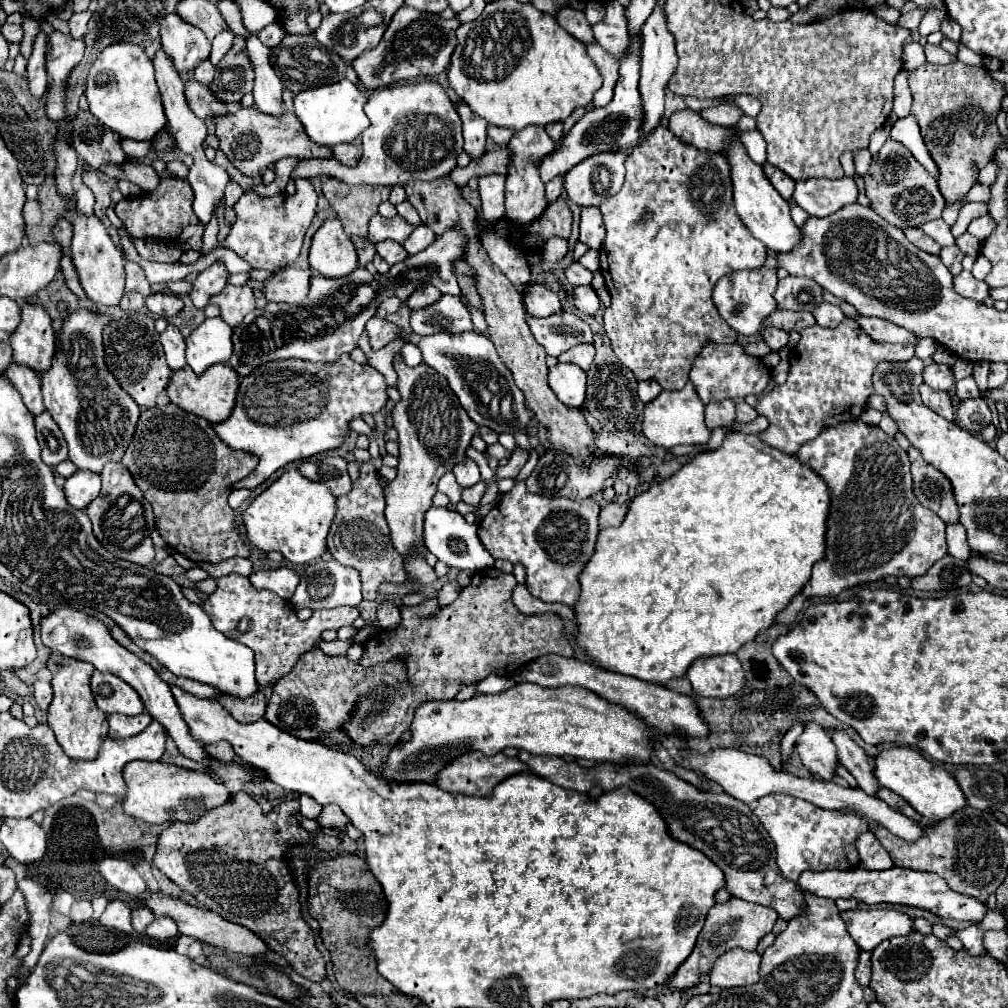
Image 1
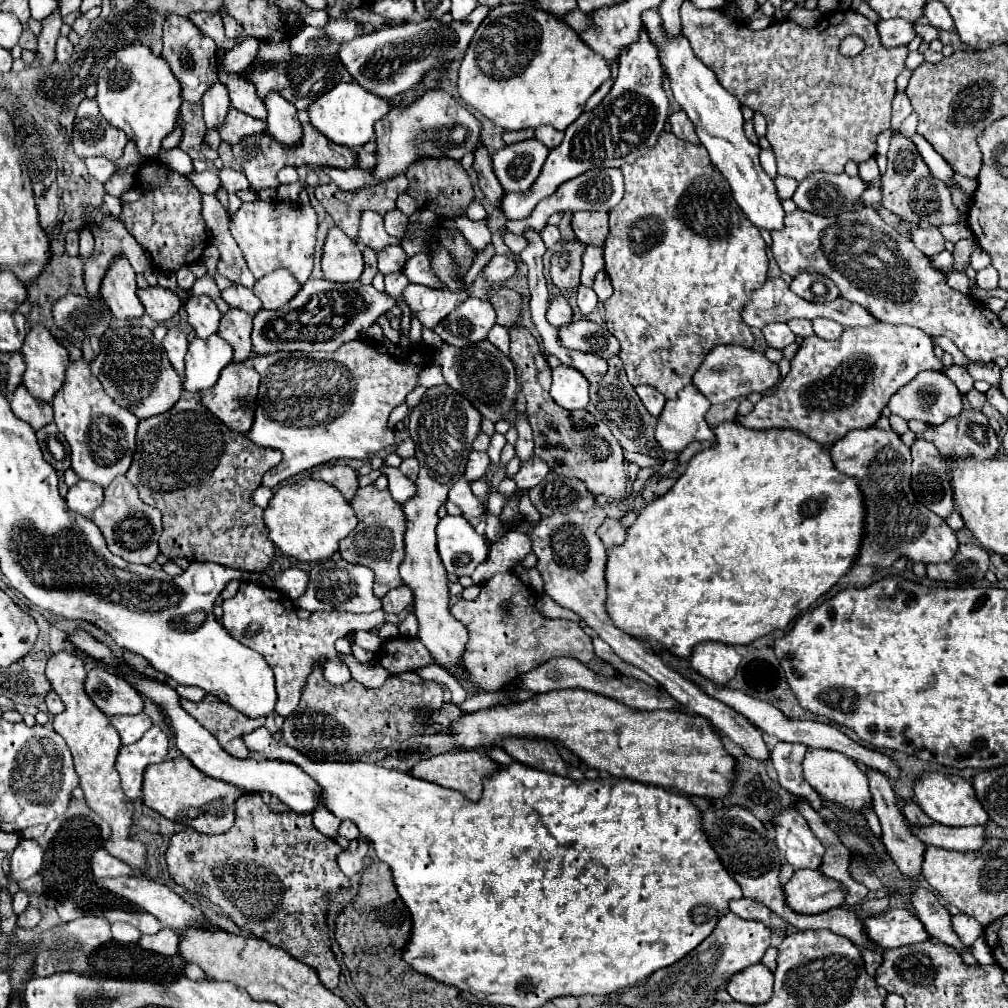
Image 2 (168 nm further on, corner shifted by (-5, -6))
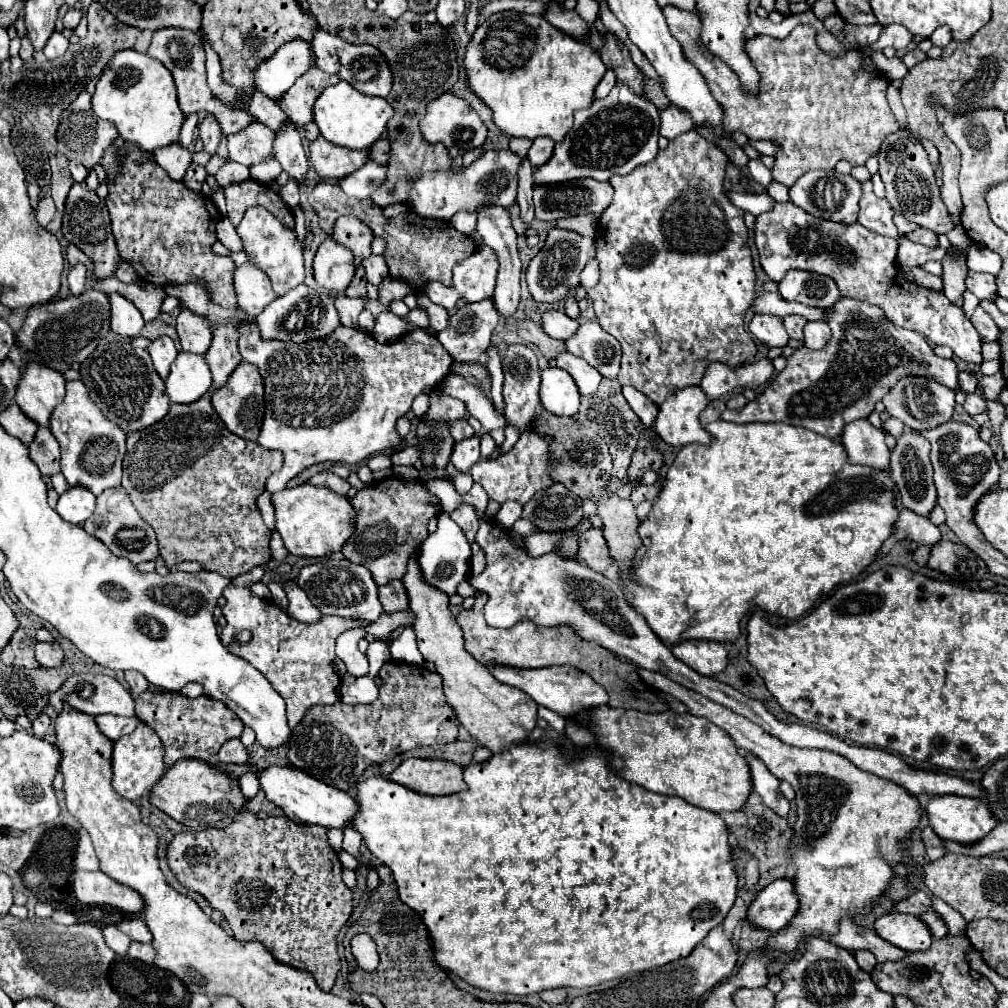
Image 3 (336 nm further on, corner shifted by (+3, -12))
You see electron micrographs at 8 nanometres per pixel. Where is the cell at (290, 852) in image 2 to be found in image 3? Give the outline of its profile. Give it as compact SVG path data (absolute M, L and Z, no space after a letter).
M242 809L226 829L178 833L168 845L168 863L186 887L198 891L226 917L234 939L260 941L276 961L310 971L322 991L332 989L340 971L336 937L352 913L352 891L342 883L342 863L328 845L324 827L298 825L288 817L260 819Z

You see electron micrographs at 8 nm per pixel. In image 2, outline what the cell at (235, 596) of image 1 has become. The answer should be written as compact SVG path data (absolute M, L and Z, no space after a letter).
M242 581L240 591L222 603L222 625L228 631L230 637L240 641L242 645L258 651L270 669L274 671L276 679L276 691L278 691L278 703L276 703L276 713L282 717L288 717L300 701L300 689L306 683L306 677L310 675L314 663L318 659L326 659L324 663L324 677L326 681L334 685L342 685L350 681L350 671L348 667L338 661L334 641L340 637L348 637L352 631L370 631L376 625L384 623L384 611L374 611L368 615L356 615L348 611L316 611L310 615L310 619L302 621L298 619L294 611L294 603L286 599L276 589L258 585L254 581Z

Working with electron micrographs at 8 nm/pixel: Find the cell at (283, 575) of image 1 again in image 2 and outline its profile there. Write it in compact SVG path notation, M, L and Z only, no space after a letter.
M296 567L286 569L272 577L272 587L290 597L292 601L296 601L306 591L306 585L308 585L308 575Z

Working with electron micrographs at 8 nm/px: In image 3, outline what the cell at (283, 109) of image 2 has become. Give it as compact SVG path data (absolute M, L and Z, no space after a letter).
M286 123L274 141L274 159L282 165L282 169L288 173L290 179L294 179L298 185L306 181L308 173L308 157L302 147L302 139L292 123Z

